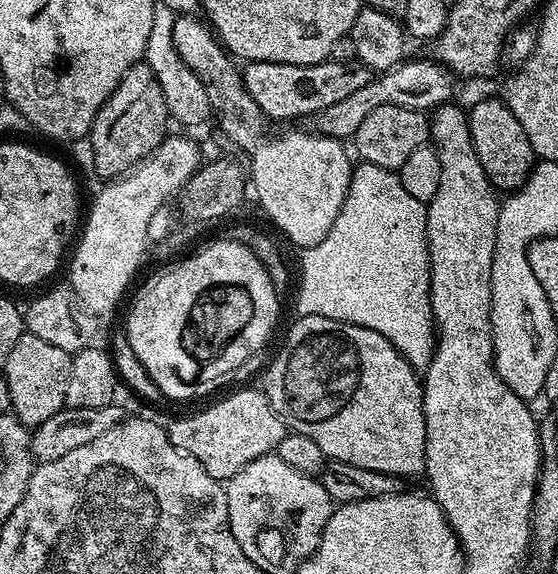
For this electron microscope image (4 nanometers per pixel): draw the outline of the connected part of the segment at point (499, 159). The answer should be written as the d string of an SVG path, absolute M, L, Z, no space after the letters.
M501 98L482 99L474 108L469 108L468 118L476 157L480 157L480 165L490 184L502 193L518 190L529 177L536 156L528 141L528 133L524 133L520 121L516 121L512 109L508 109Z

